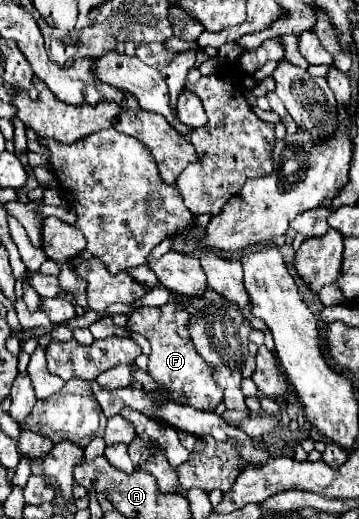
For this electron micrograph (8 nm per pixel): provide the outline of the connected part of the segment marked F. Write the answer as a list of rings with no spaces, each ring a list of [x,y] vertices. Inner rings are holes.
[[[169,301],[161,307],[139,307],[131,317],[127,327],[135,333],[141,333],[151,343],[149,353],[149,373],[155,381],[161,381],[169,387],[165,391],[171,399],[177,403],[189,403],[195,409],[211,411],[217,403],[221,403],[223,391],[215,385],[211,379],[211,367],[197,355],[187,331],[187,313],[181,311],[181,307],[175,301]]]

